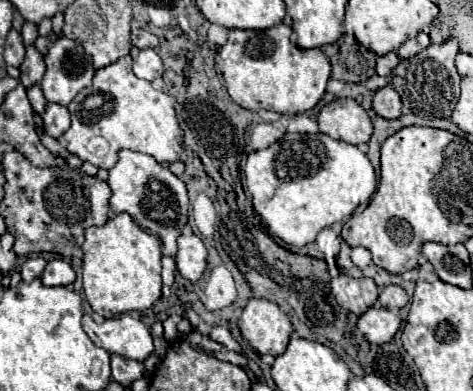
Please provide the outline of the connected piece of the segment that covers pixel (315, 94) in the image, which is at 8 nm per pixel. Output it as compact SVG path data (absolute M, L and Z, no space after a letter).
M278 24L268 30L230 30L228 42L219 49L216 61L230 98L242 108L254 112L272 110L278 114L300 114L312 110L324 96L326 82L330 78L330 60L322 54L322 50L298 48L294 44L294 32L286 24Z

